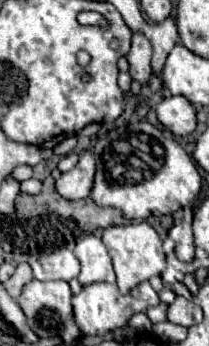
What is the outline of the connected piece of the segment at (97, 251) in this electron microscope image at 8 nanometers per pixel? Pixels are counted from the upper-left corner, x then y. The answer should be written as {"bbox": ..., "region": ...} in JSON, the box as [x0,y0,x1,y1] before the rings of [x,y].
{"bbox":[74,234,116,286],"region":[[[94,234],[84,236],[76,248],[74,248],[76,258],[82,264],[78,282],[82,286],[88,284],[96,284],[96,282],[116,282],[114,270],[112,270],[112,260],[108,256],[106,246],[102,244],[102,240]]]}

